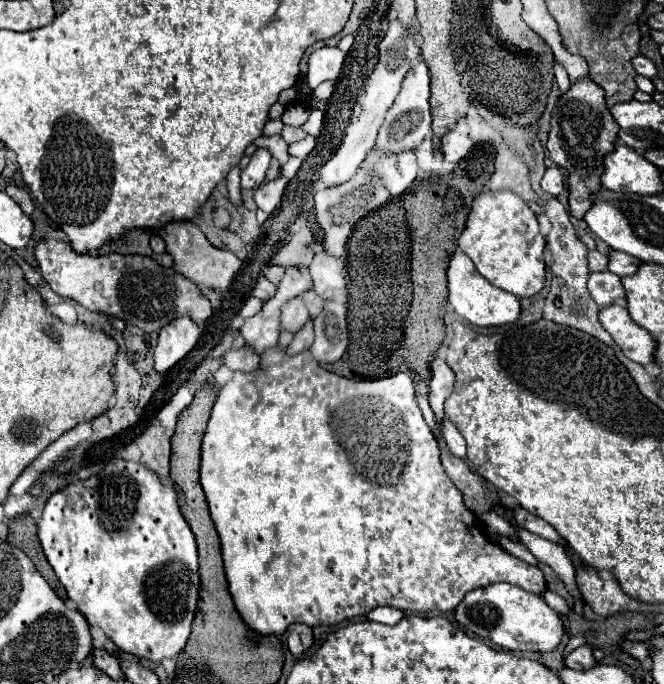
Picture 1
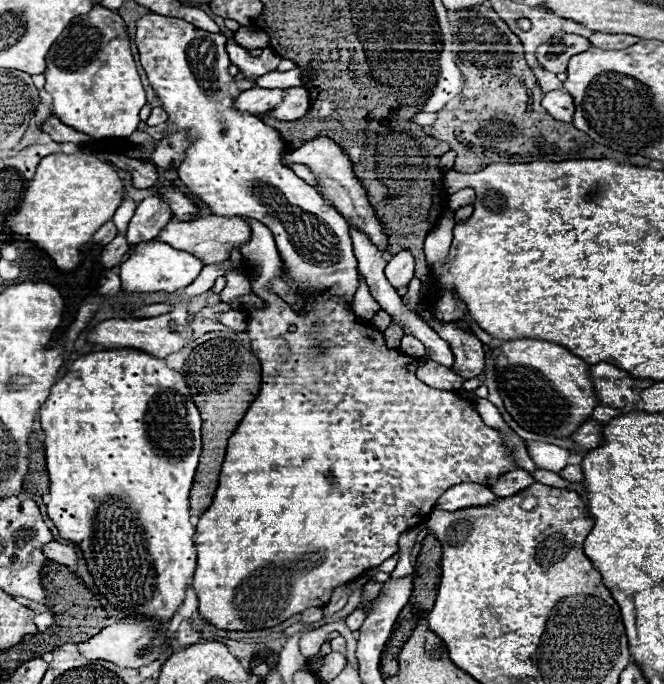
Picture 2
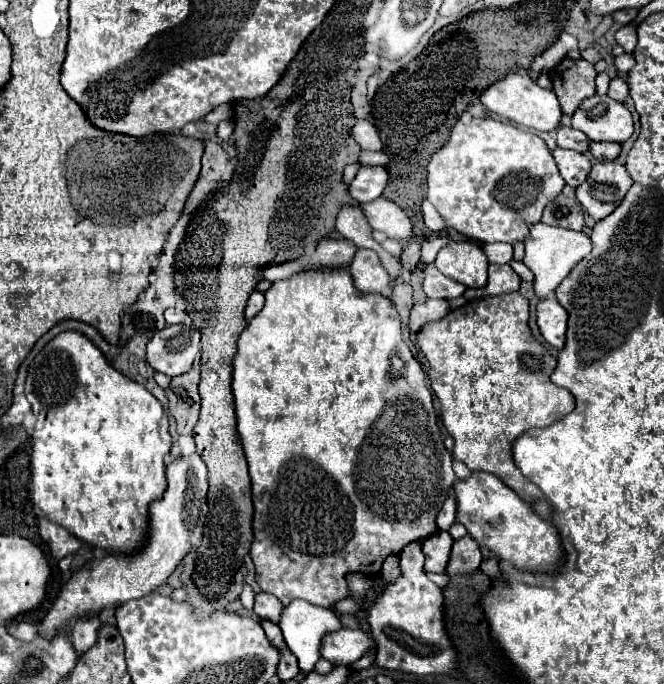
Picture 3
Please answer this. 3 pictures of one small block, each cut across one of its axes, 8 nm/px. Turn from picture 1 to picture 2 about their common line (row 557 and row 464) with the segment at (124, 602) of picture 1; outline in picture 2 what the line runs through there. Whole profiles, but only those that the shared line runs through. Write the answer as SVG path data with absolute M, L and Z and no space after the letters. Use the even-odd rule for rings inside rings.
M102 350L92 352L86 356L80 356L66 372L64 378L60 378L46 398L46 402L40 406L40 424L44 430L44 448L46 448L46 468L48 468L48 494L50 502L46 504L50 520L56 524L62 538L72 540L80 546L88 568L96 580L98 590L102 596L116 606L124 614L132 616L150 616L150 620L156 622L168 622L174 612L180 608L186 584L192 580L196 570L196 546L194 546L194 526L188 522L188 492L194 484L194 472L200 458L200 430L202 430L202 418L192 402L192 394L186 386L186 380L180 372L166 366L164 360L154 358L150 354L142 354L142 350Z

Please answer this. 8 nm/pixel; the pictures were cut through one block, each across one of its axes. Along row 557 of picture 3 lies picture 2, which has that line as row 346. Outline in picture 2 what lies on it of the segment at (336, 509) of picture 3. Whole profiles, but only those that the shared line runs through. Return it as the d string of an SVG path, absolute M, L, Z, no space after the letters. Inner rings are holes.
M246 220L246 222L252 228L252 238L240 248L240 254L244 258L244 264L248 264L248 270L250 270L252 294L262 298L264 306L262 308L244 306L242 310L248 316L246 332L252 342L252 352L260 358L260 364L262 364L262 386L260 386L260 394L250 404L248 412L244 414L238 428L234 430L234 434L228 440L226 460L220 470L216 496L214 496L210 508L200 516L200 522L196 526L194 542L198 544L196 546L198 566L196 566L196 574L192 578L192 586L198 592L198 598L200 598L198 612L204 620L208 620L210 624L214 624L220 630L252 632L252 630L264 630L268 626L282 624L290 616L300 614L310 606L328 604L330 594L336 586L346 584L352 578L358 578L362 572L380 566L384 560L388 560L392 554L396 554L400 534L404 530L408 530L410 526L424 522L426 516L432 512L436 500L450 486L464 484L464 482L492 486L498 476L514 470L516 464L508 456L502 436L482 422L482 418L474 410L472 400L464 400L464 398L460 398L460 394L456 394L452 390L438 390L438 388L426 386L422 380L418 380L418 376L416 376L416 370L420 366L418 360L402 354L400 350L390 350L386 346L384 334L378 332L374 326L360 322L344 298L330 296L326 290L320 290L316 294L310 294L304 300L306 314L298 314L288 302L284 302L278 294L274 294L270 290L270 282L274 278L288 280L286 270L282 266L282 258L276 250L274 236L262 222L256 222L256 220Z

